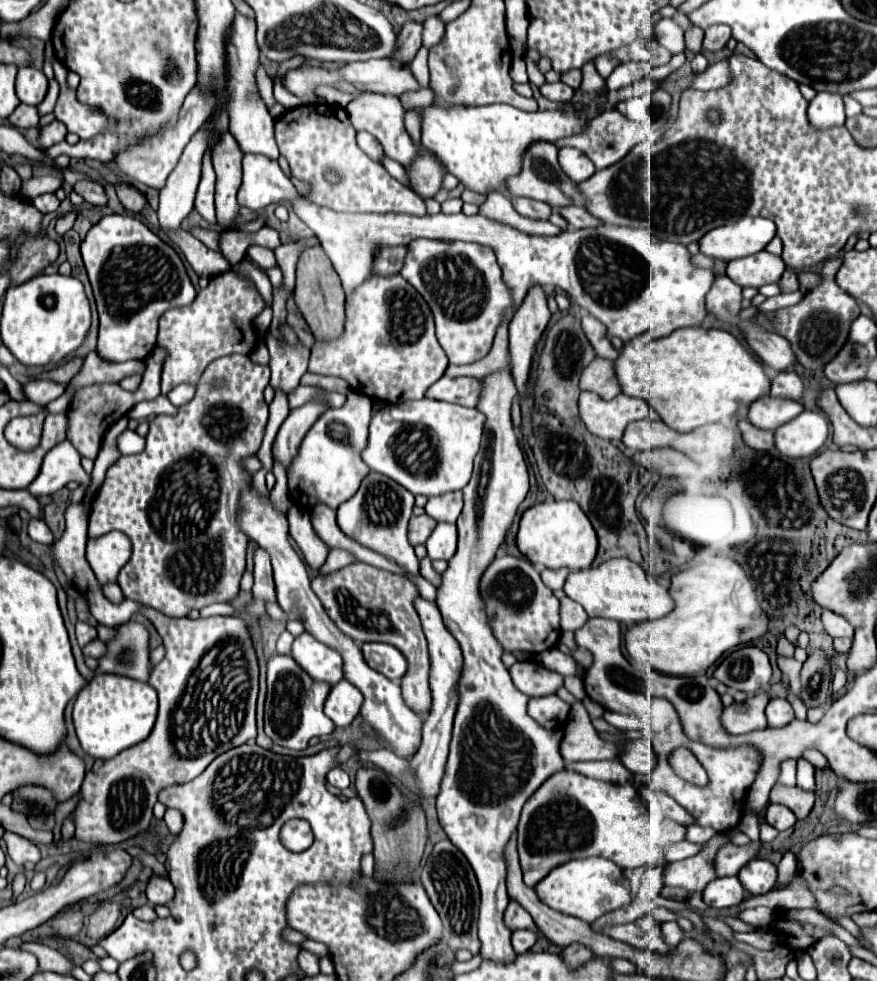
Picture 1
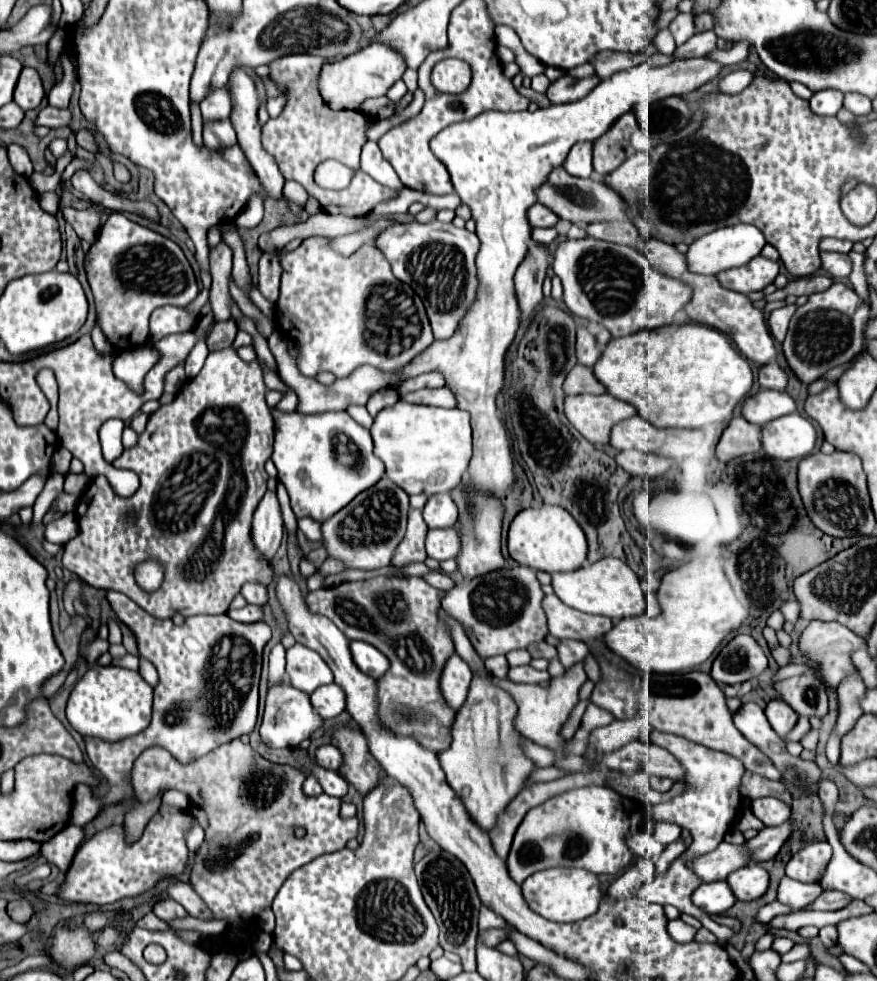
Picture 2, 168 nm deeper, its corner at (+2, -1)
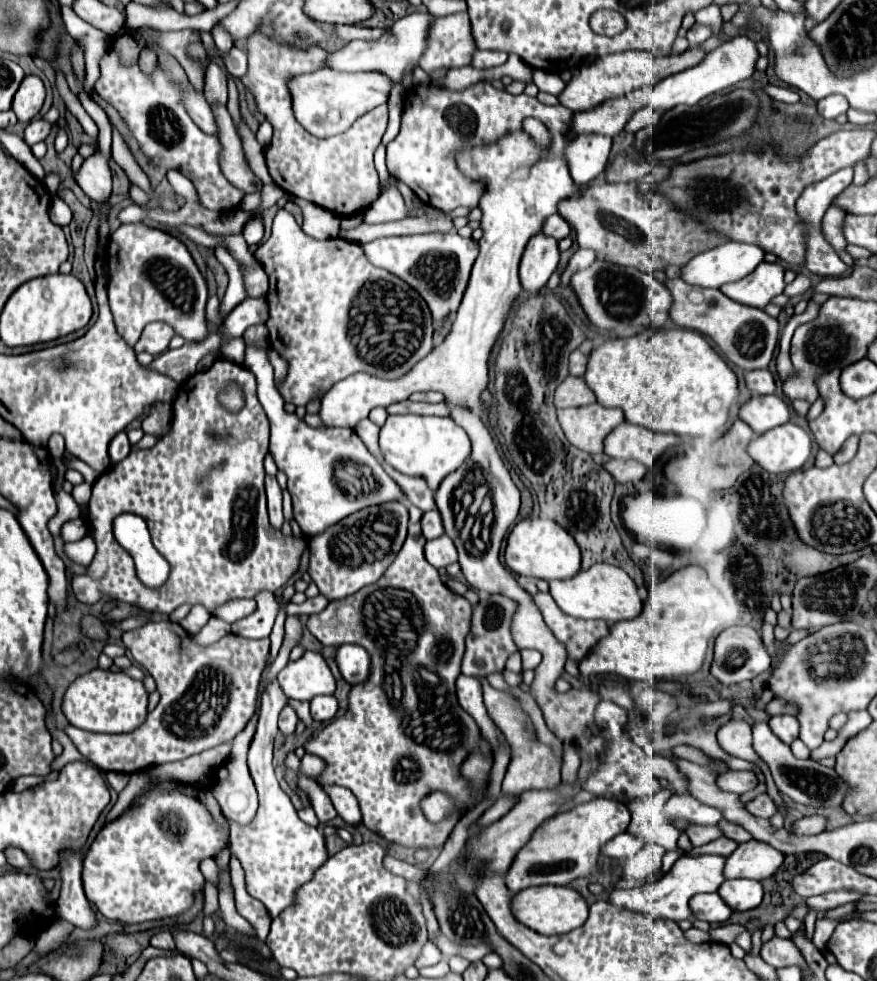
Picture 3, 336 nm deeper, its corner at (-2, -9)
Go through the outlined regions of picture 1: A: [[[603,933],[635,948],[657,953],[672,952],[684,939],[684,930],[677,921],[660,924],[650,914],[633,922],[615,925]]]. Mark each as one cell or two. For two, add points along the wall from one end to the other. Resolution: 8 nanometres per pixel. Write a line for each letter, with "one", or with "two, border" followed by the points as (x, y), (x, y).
A: two, border (660, 924), (660, 937), (673, 947)

